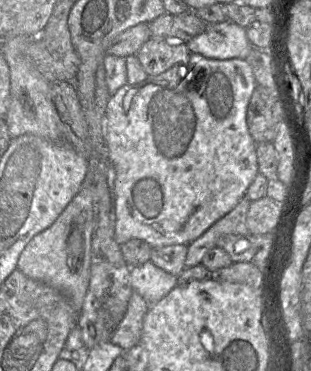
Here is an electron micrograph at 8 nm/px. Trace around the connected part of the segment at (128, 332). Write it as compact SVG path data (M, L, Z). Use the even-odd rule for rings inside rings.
M133 291L128 303L127 311L113 332L110 342L118 345L124 351L139 344L144 317L149 309L148 303L136 291Z

